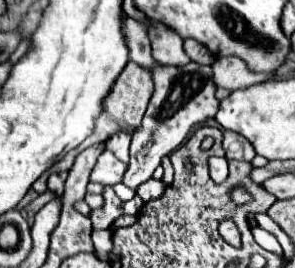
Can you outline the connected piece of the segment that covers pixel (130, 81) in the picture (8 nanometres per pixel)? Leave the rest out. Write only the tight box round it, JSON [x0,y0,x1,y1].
[33,61,153,193]

